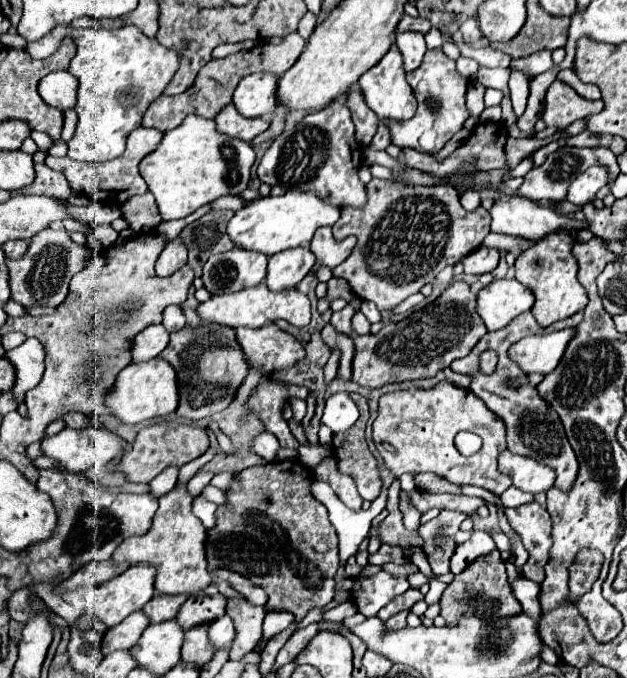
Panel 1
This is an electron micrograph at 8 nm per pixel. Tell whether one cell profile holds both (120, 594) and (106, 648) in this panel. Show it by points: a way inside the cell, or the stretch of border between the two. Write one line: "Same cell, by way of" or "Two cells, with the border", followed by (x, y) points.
Two cells, with the border (107, 629), (112, 629), (121, 621), (124, 621), (129, 615), (131, 615), (131, 613), (142, 610)

